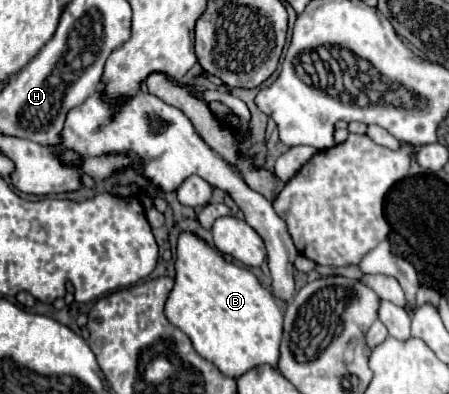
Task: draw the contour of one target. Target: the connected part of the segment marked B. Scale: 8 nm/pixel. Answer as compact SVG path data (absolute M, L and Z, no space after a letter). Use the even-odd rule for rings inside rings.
M190 232L180 234L176 256L176 284L166 302L170 324L180 328L192 340L194 350L228 378L240 378L262 364L278 368L284 316L274 296L262 288L256 276L226 262Z

